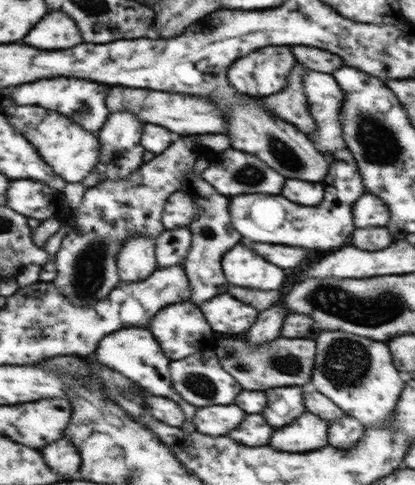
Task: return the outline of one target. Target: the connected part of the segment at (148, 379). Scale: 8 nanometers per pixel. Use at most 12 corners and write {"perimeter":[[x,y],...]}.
{"perimeter":[[129,327],[98,345],[99,363],[180,405],[195,431],[197,408],[173,388],[168,359],[148,331]]}

